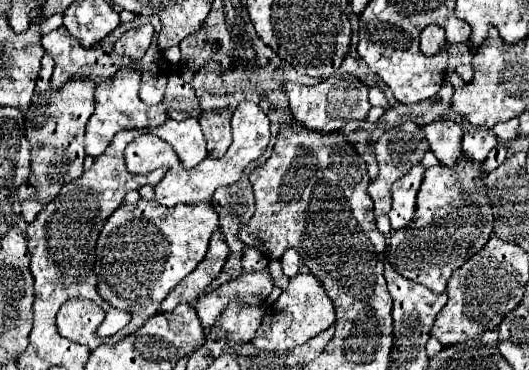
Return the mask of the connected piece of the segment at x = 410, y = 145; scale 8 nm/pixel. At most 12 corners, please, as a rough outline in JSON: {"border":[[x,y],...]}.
{"border":[[402,122],[376,142],[380,174],[368,186],[374,216],[390,188],[428,150],[420,126]]}

